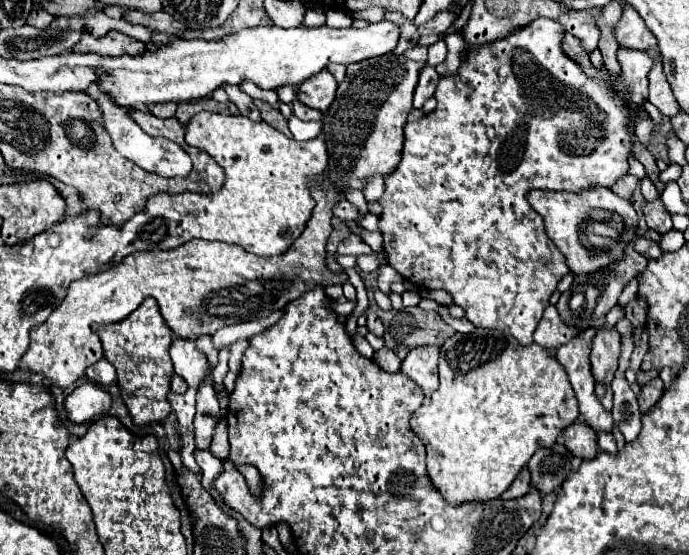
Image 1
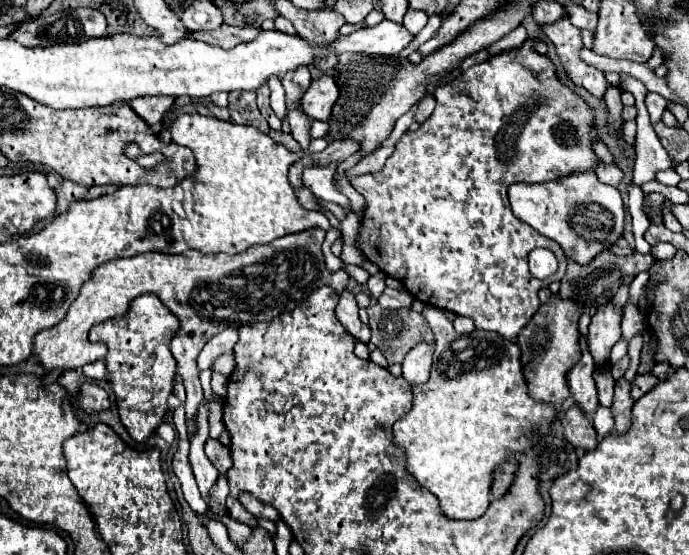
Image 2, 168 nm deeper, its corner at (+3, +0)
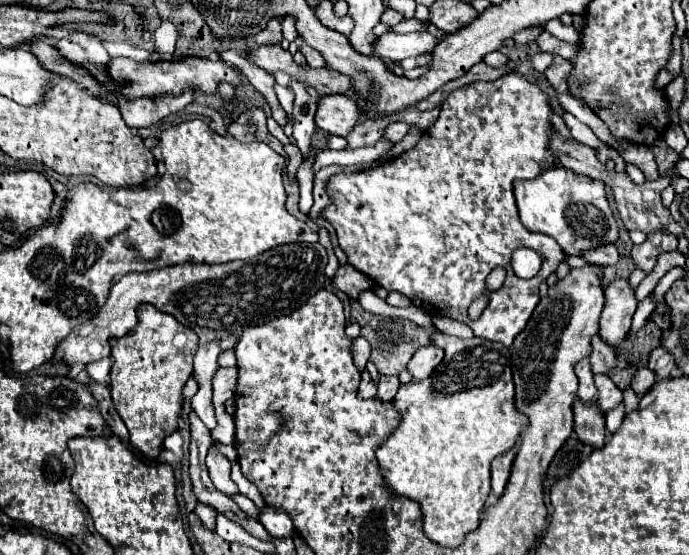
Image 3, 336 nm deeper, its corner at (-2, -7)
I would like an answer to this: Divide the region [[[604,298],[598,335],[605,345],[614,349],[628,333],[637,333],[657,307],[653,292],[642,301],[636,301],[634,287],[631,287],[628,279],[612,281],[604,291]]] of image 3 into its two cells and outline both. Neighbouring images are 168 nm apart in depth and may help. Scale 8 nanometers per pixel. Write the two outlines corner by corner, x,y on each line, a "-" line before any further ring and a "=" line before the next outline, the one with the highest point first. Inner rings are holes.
622,278
612,281
604,291
604,298
598,335
603,338
605,345
616,349
630,333
638,301
634,287
631,287
628,279
=
654,293
647,295
642,301
638,301
636,311
633,314
630,333
637,333
647,320
650,320
653,310
657,307
656,298

